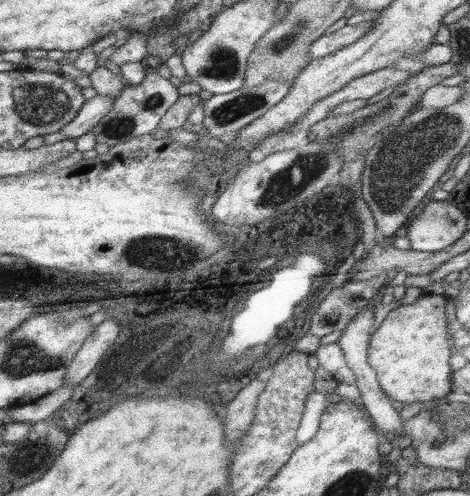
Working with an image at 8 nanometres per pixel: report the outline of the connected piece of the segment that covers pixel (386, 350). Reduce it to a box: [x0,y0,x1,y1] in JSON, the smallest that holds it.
[367,294,453,406]

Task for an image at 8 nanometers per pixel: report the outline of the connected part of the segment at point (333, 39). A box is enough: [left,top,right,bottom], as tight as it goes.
[309,15,378,60]

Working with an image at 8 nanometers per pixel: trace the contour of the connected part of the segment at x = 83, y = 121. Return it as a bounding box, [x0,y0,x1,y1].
[59,93,114,139]

